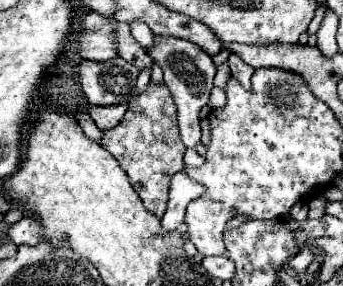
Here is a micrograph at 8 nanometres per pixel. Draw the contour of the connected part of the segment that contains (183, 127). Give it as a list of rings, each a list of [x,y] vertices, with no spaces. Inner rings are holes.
[[[157,37],[153,39],[153,45],[145,47],[149,57],[155,65],[163,69],[165,85],[169,87],[173,101],[177,105],[177,121],[180,129],[180,138],[185,147],[195,149],[201,141],[201,127],[199,111],[203,105],[207,105],[211,89],[213,89],[213,77],[215,77],[215,65],[209,55],[205,55],[195,43],[189,43],[185,39],[177,37]]]

